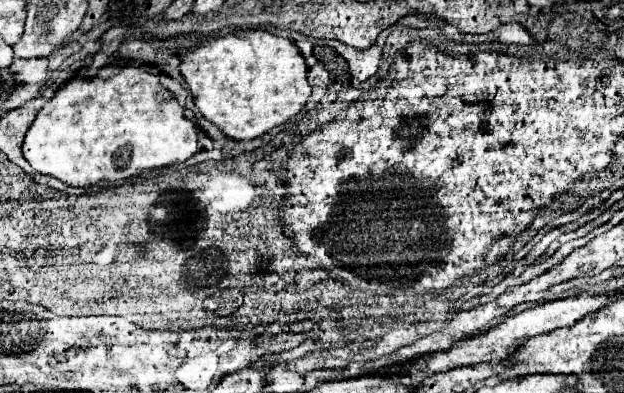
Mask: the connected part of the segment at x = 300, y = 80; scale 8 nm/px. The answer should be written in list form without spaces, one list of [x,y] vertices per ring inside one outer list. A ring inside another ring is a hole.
[[[242,31],[236,35],[224,35],[216,39],[208,39],[206,43],[196,43],[194,49],[182,55],[180,73],[194,97],[194,103],[202,117],[222,129],[222,133],[230,139],[256,139],[292,119],[298,111],[302,111],[304,103],[310,97],[310,85],[306,81],[306,63],[300,55],[298,47],[284,37],[272,35],[268,31]]]

